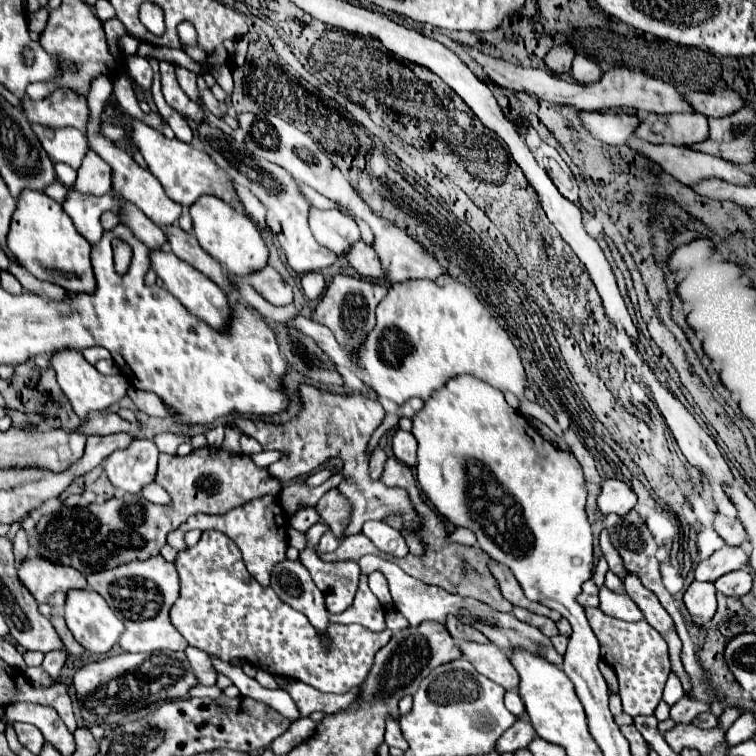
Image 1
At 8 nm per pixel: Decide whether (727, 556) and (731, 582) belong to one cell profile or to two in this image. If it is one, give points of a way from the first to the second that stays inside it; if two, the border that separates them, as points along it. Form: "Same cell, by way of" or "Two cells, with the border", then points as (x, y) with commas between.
Two cells, with the border (714, 584), (720, 577), (722, 577), (722, 575), (737, 571), (738, 569), (748, 567)

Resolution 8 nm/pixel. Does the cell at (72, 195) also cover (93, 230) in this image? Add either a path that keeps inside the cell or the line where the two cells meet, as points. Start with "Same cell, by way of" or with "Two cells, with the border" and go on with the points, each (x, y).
Same cell, by way of (83, 218)

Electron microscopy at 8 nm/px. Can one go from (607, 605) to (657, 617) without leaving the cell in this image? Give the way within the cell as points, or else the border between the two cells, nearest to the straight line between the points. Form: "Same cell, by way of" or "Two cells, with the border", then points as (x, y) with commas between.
Two cells, with the border (624, 589), (628, 597), (634, 600), (638, 609), (644, 614), (644, 620)

